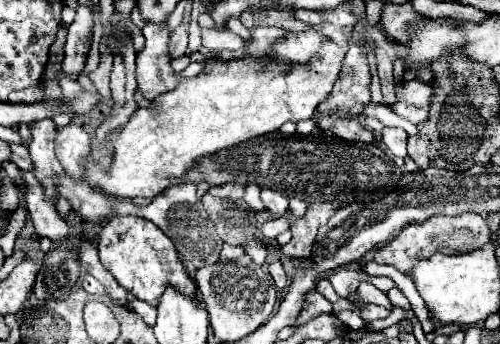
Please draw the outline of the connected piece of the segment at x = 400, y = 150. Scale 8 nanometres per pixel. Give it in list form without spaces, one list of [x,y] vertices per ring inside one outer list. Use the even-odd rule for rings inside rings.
[[[386,126],[382,130],[382,142],[388,146],[388,150],[394,156],[406,158],[406,140],[408,140],[408,134],[402,128],[388,128]]]

